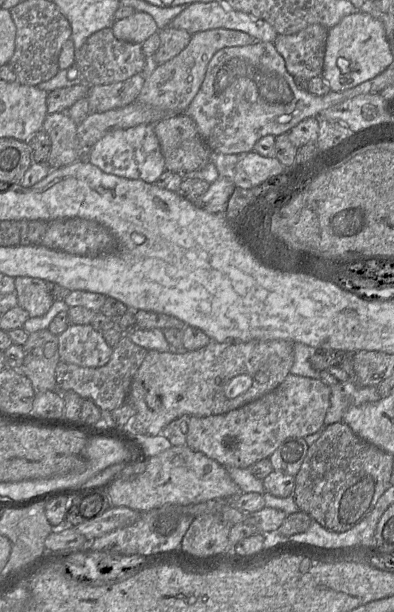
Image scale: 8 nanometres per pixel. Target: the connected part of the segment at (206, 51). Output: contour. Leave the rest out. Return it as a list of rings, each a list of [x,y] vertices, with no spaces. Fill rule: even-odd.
[[[212,29],[197,32],[192,35],[189,44],[174,58],[162,65],[152,65],[146,68],[146,80],[135,102],[150,105],[176,116],[184,113],[198,93],[208,64],[214,54],[226,47],[246,46],[256,43],[257,40],[247,33],[238,30]]]

